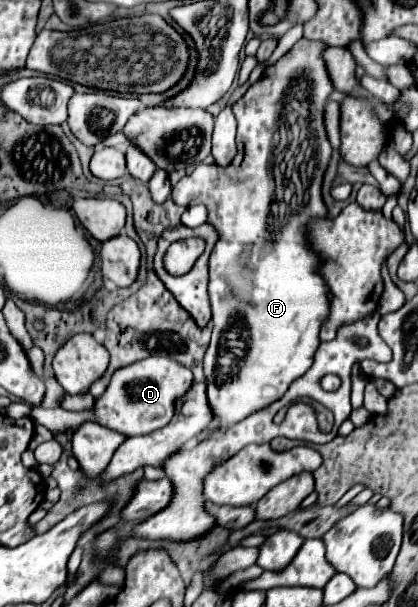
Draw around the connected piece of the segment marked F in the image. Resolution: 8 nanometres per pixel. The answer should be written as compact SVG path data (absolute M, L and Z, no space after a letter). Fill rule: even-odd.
M300 39L278 63L268 67L262 79L234 103L234 115L238 121L238 153L234 161L226 167L216 163L198 163L192 173L184 175L172 187L172 201L176 205L206 205L210 211L208 223L222 233L222 239L216 243L210 255L208 291L212 301L214 329L210 347L204 355L206 395L214 415L214 429L226 429L254 411L278 401L290 383L310 369L314 353L320 345L318 331L322 319L326 319L326 311L330 309L330 291L326 291L326 285L318 275L318 257L306 243L304 227L310 217L326 217L320 185L332 155L332 147L322 127L322 107L334 87L320 57L324 49L324 43ZM286 165L296 171L304 169L298 171L302 173L302 179L294 181L294 177L284 177L284 171L288 169ZM274 203L280 205L278 215L272 211ZM234 325L238 325L242 335L226 337L226 333L234 331Z

